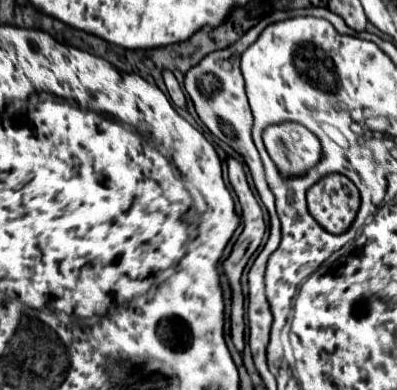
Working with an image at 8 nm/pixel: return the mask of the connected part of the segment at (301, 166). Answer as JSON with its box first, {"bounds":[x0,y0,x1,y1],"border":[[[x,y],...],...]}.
{"bounds":[264,121,322,177],"border":[[[284,121],[264,131],[264,145],[284,177],[304,175],[322,157],[318,137],[300,123]]]}

